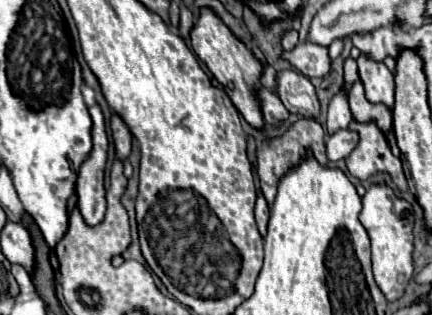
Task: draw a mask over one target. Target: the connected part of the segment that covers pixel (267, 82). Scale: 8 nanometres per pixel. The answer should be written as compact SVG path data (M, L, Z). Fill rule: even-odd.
M265 67L263 77L261 77L261 85L265 85L265 89L269 89L269 91L275 91L275 87L277 87L277 71L273 67Z

